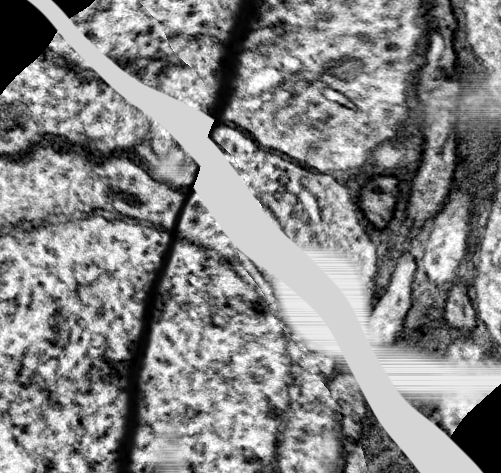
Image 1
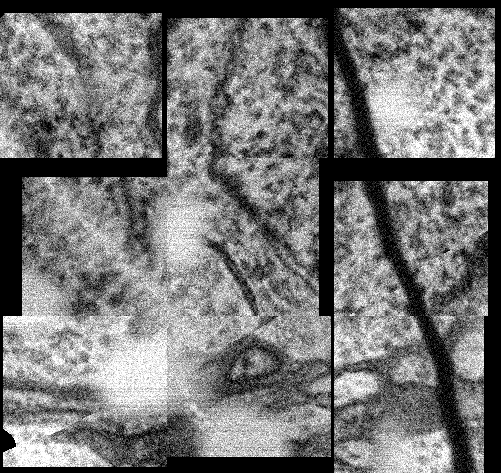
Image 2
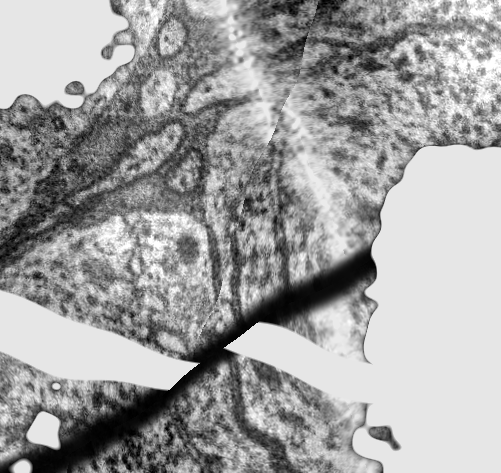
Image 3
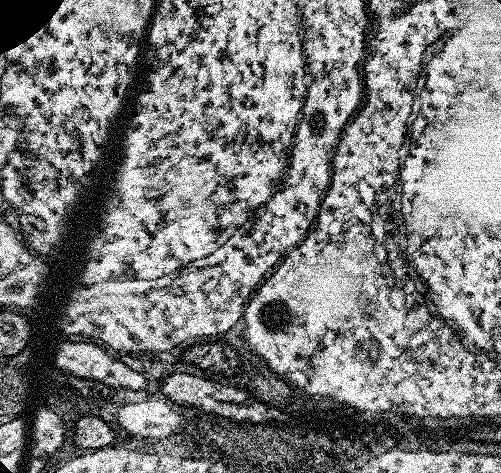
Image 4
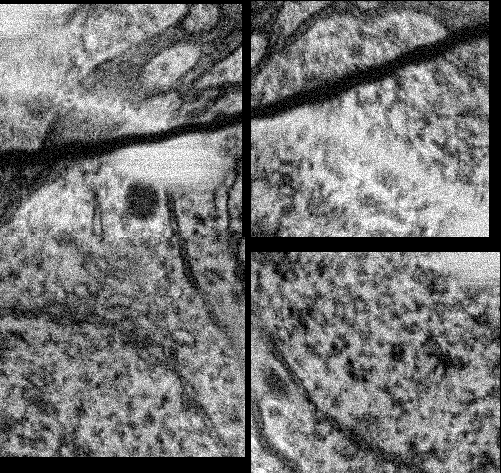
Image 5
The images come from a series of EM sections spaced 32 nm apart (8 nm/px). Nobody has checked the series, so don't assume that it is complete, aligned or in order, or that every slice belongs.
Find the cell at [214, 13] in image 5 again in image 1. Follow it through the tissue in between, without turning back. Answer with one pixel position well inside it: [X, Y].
[458, 313]

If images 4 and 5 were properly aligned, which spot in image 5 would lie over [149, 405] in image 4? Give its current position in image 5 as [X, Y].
[175, 78]

